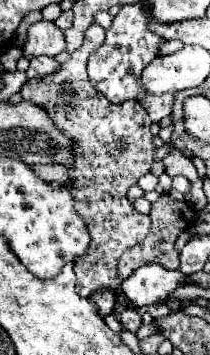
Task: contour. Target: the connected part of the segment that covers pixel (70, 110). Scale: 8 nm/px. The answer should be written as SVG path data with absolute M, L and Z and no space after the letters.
M93 23L85 31L83 45L67 63L61 65L61 69L43 79L29 79L21 89L23 99L45 107L55 125L77 145L77 161L75 167L69 169L71 177L75 177L75 187L71 187L71 193L77 197L77 213L85 219L91 235L87 255L73 265L77 275L77 293L81 297L89 297L95 289L103 287L119 289L123 281L117 273L119 257L129 247L145 239L151 227L149 215L135 211L125 195L141 175L151 171L155 159L151 121L139 101L129 99L115 105L101 97L93 85L89 85L87 59L103 41L105 29Z

